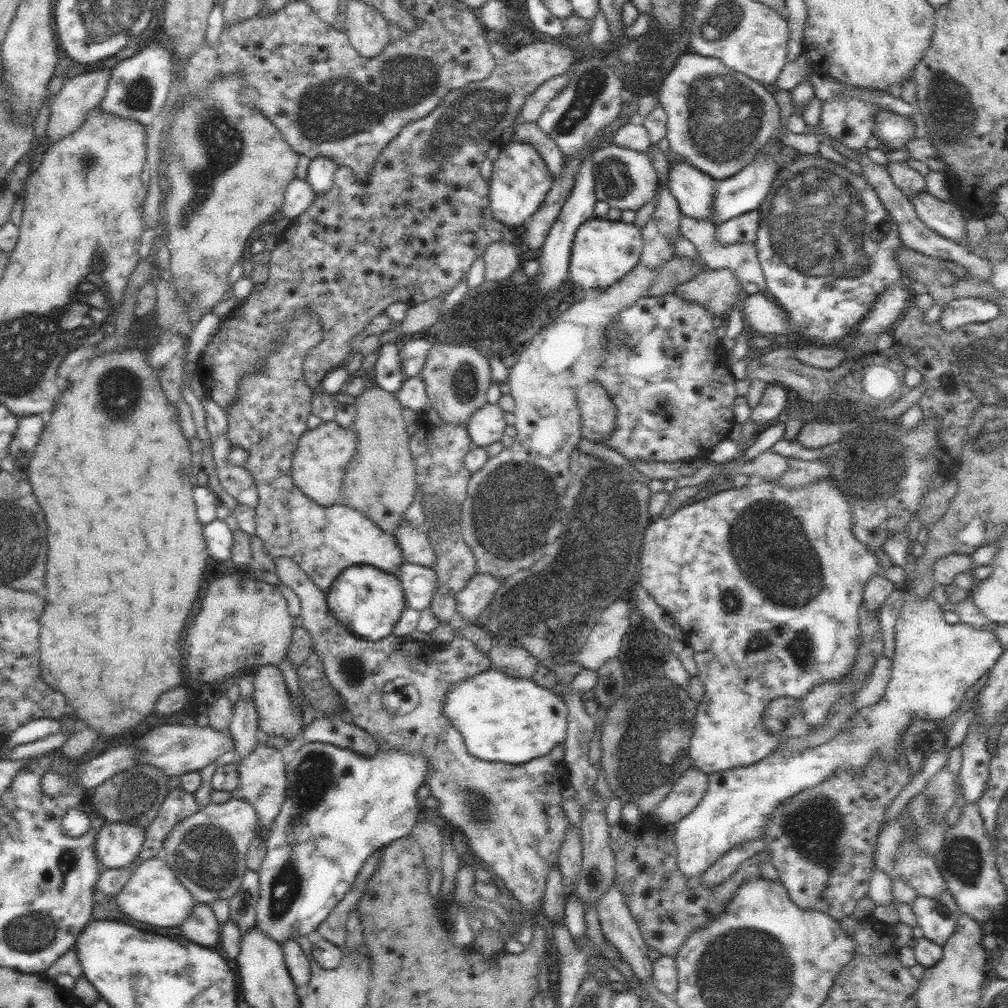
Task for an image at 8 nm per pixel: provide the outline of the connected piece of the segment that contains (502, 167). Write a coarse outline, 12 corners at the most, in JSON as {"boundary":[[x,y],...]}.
{"boundary":[[508,141],[492,166],[492,215],[525,224],[552,188],[534,145]]}

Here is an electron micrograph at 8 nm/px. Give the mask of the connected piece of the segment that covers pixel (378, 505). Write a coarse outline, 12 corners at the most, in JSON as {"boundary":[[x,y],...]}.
{"boundary":[[396,393],[356,397],[340,502],[394,534],[416,492]]}

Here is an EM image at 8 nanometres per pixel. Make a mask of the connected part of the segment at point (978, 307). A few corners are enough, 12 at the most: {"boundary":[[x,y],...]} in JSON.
{"boundary":[[960,297],[944,304],[947,332],[968,330],[1001,314],[994,301]]}

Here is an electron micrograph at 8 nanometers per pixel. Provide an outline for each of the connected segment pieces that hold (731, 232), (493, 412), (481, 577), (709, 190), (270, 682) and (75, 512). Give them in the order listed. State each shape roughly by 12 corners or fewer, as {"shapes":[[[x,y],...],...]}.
{"shapes":[[[758,209],[716,226],[722,246],[755,242]],[[498,403],[478,407],[467,422],[472,442],[487,447],[506,427]],[[476,573],[458,593],[458,612],[475,624],[502,581]],[[681,159],[670,190],[686,216],[712,222],[716,180]],[[259,666],[254,704],[262,737],[295,739],[302,712],[282,669]],[[148,353],[28,464],[40,676],[102,738],[182,682],[210,553]]]}

